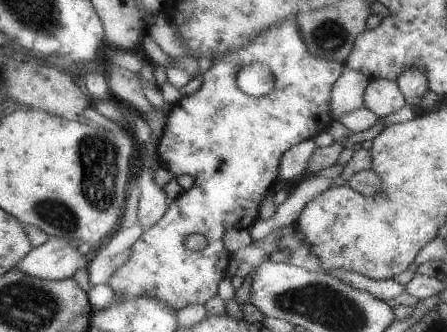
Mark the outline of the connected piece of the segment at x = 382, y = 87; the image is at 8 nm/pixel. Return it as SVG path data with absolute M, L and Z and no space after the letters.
M371 79L364 91L364 106L384 118L405 106L406 100L396 81Z

